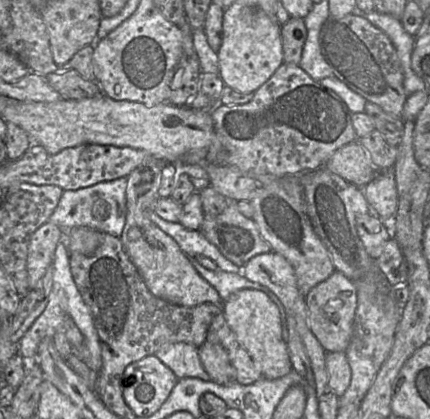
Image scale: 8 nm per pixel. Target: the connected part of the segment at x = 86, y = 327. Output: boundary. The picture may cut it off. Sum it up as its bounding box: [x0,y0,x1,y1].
[17,240,103,374]

